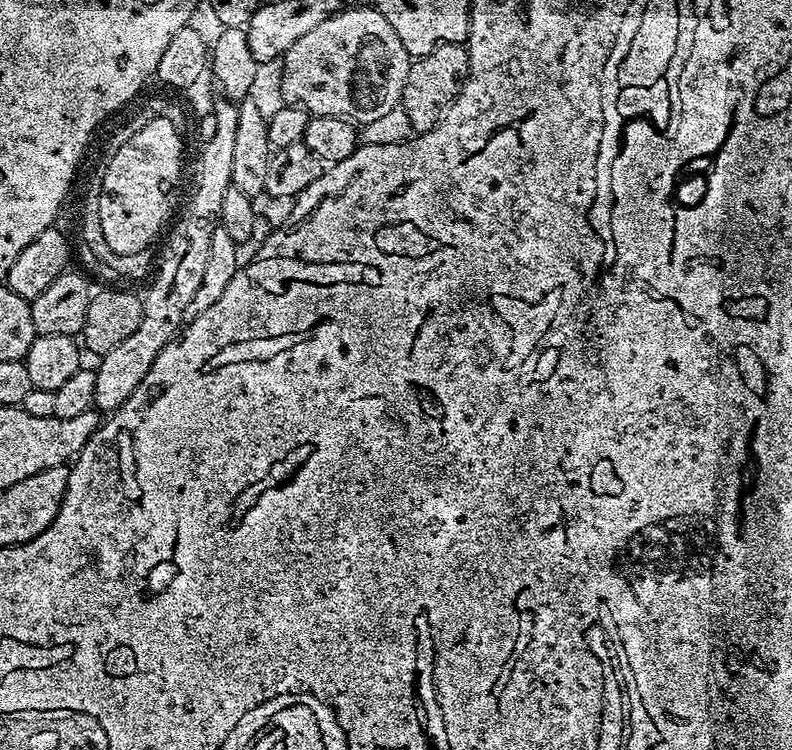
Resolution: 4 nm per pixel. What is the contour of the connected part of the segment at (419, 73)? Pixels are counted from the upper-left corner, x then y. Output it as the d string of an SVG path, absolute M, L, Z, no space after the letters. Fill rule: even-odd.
M443 44L430 54L415 57L411 63L402 76L399 107L404 108L413 133L419 134L434 130L464 89L468 80L468 50L464 44Z

